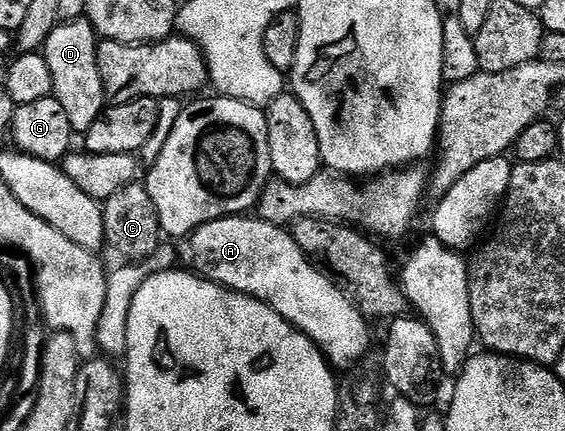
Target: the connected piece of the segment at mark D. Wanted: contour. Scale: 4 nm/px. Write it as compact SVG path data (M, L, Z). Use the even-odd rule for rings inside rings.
M83 18L70 23L58 23L51 37L47 37L43 48L47 66L51 69L52 98L57 99L59 105L63 105L63 110L67 113L67 121L71 121L71 129L74 133L83 133L91 129L91 125L99 121L107 106L103 77L99 77L98 42L97 30L88 19Z

